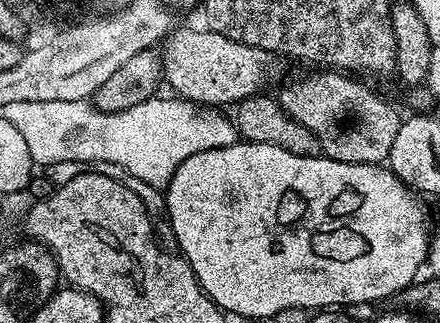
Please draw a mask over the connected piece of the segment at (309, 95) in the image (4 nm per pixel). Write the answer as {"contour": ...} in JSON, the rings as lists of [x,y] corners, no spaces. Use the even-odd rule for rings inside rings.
{"contour":[[[312,71],[316,73],[308,73],[304,78],[296,77],[281,93],[278,93],[280,106],[283,107],[290,116],[298,119],[298,123],[302,123],[302,127],[306,127],[310,131],[314,131],[314,135],[320,144],[320,152],[323,156],[330,159],[338,159],[342,163],[362,163],[363,165],[378,165],[387,162],[390,155],[390,147],[394,147],[394,139],[398,136],[398,127],[402,120],[401,114],[396,114],[396,109],[388,101],[383,101],[374,90],[368,85],[363,85],[363,80],[357,79],[355,76],[349,75],[344,71]]]}

